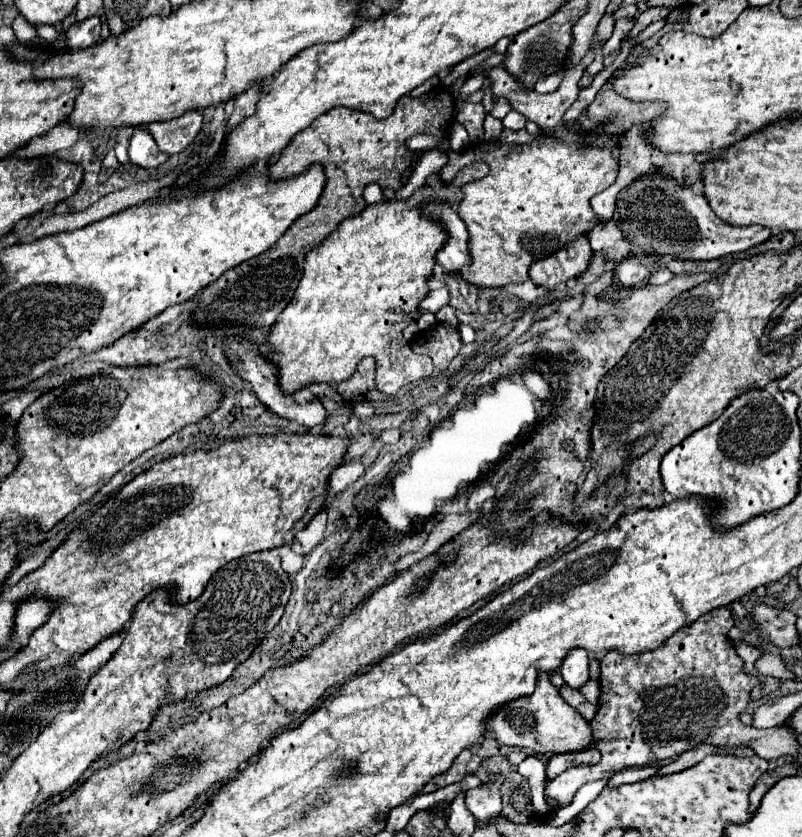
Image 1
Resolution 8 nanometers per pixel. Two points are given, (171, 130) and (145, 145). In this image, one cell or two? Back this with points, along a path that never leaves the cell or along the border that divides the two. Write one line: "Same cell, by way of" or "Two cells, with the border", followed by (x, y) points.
Two cells, with the border (145, 126), (146, 129), (149, 131), (149, 134), (151, 134), (151, 136), (155, 139), (155, 142), (157, 143), (159, 150), (170, 156)

